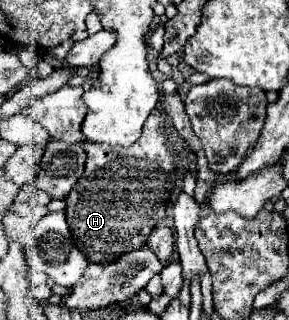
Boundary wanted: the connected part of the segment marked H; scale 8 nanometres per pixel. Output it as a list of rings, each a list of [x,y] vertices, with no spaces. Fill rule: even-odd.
[[[155,108],[143,126],[141,138],[129,148],[109,148],[105,144],[83,142],[87,164],[81,180],[65,196],[67,224],[77,248],[89,262],[105,264],[123,252],[137,250],[165,218],[171,192],[183,172],[177,162],[175,146],[167,138],[167,120]]]

